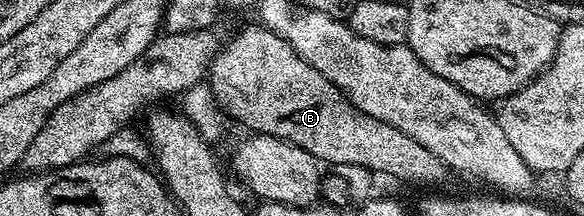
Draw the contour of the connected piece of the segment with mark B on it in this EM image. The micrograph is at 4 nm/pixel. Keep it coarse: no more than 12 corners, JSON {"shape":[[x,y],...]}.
{"shape":[[284,38],[221,45],[208,85],[251,133],[438,190],[432,150]]}

